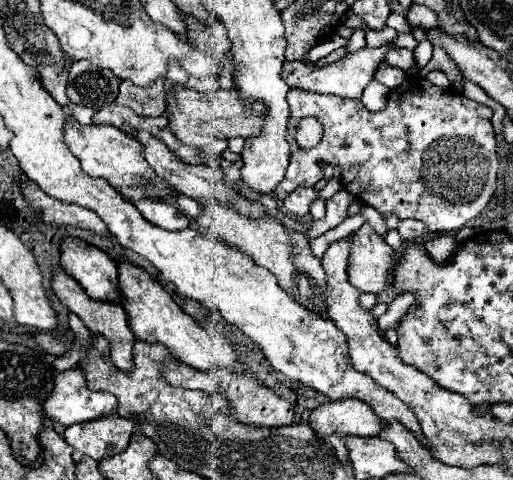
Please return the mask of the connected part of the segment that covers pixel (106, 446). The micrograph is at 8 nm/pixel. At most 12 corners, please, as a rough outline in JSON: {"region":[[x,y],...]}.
{"region":[[118,415],[70,425],[72,459],[100,461],[128,447],[131,419]]}

